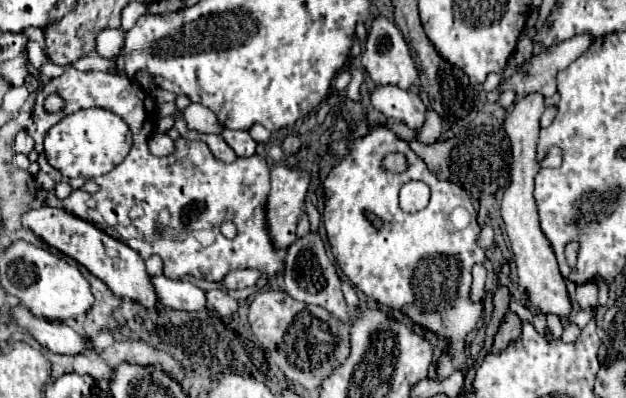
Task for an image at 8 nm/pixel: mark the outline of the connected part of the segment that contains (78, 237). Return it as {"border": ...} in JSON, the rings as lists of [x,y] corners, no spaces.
{"border":[[[40,206],[24,212],[20,216],[20,222],[24,228],[32,230],[40,240],[44,240],[48,246],[60,250],[62,254],[74,258],[78,264],[88,268],[96,278],[100,278],[116,296],[130,298],[140,302],[146,308],[152,308],[158,304],[158,298],[154,296],[154,288],[150,288],[150,280],[146,274],[144,260],[126,244],[120,240],[114,240],[106,232],[102,232],[96,224],[82,220],[66,210],[52,208],[52,206]]]}

